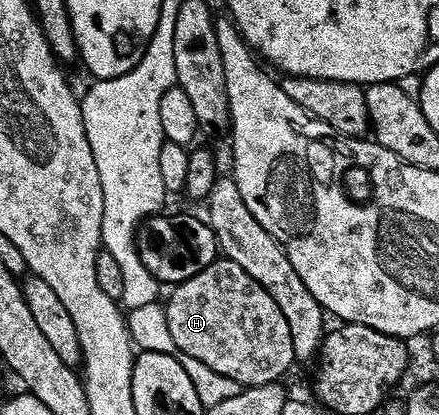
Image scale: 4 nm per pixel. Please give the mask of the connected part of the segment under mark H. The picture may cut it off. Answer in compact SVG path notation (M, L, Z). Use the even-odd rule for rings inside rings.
M219 256L203 272L195 272L187 280L176 283L172 287L169 299L164 299L165 319L167 328L171 332L171 340L187 356L195 356L195 360L203 360L211 372L219 372L219 376L227 376L235 380L242 388L258 386L284 379L289 365L294 365L293 349L291 348L291 331L287 328L287 320L283 312L279 312L279 304L263 292L239 264L231 259Z

